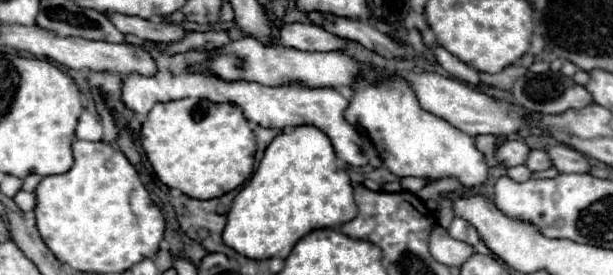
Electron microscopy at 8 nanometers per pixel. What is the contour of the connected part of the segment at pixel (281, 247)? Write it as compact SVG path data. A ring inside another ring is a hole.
M301 125L291 129L289 133L279 133L261 153L261 157L257 153L257 137L255 137L255 146L254 171L256 168L257 171L255 173L253 171L253 177L243 185L243 189L233 199L231 211L227 215L227 227L223 231L223 243L227 247L251 259L269 259L269 257L285 259L293 249L293 245L309 231L325 227L337 229L357 215L351 179L343 169L343 165L339 165L333 145L321 129L313 125Z

